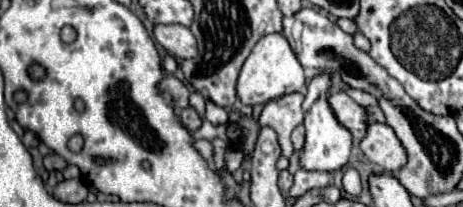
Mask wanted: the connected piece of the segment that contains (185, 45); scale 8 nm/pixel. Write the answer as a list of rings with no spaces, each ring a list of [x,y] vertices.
[[[157,25],[155,27],[157,43],[179,59],[193,59],[197,55],[197,41],[189,27],[183,25]]]

